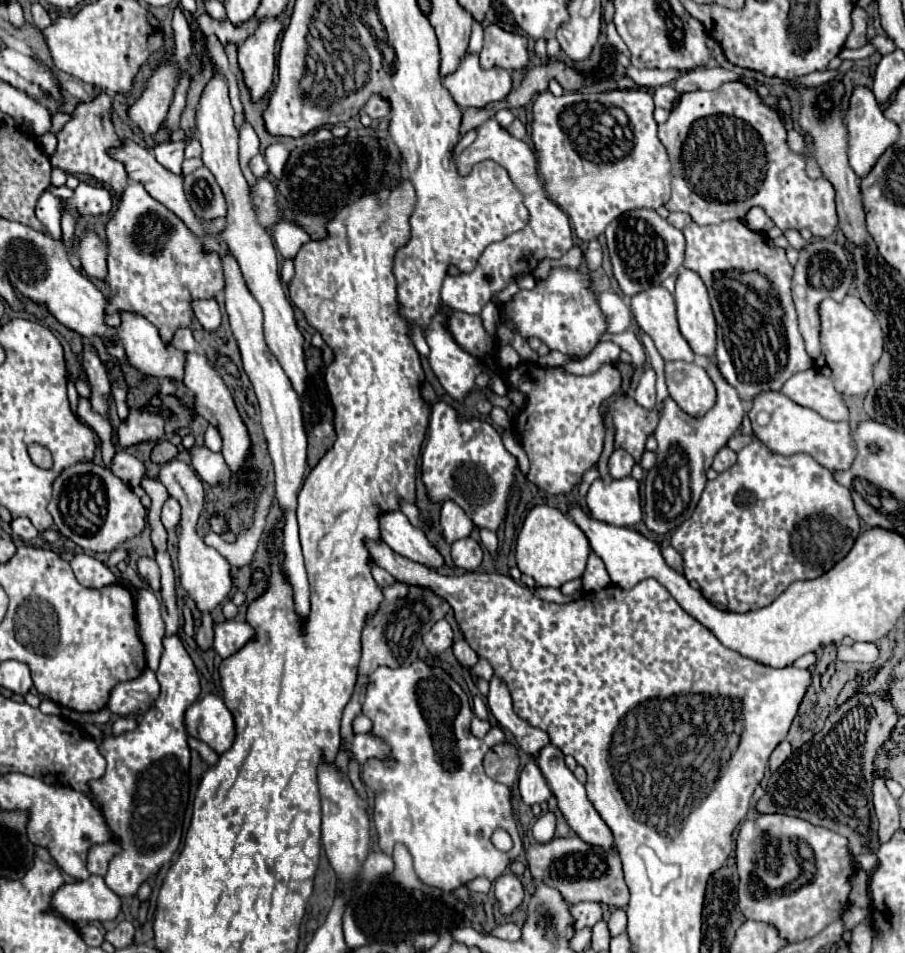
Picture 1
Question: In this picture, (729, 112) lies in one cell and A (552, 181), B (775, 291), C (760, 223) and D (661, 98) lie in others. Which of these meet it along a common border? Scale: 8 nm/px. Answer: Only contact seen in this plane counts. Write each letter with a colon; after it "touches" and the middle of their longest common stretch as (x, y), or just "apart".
A: touches (668, 159)
B: touches (717, 223)
C: touches (762, 209)
D: touches (676, 102)

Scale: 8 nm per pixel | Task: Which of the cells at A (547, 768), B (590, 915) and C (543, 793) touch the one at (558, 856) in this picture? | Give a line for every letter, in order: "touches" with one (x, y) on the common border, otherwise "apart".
A: touches (594, 845)
B: touches (585, 900)
C: apart

